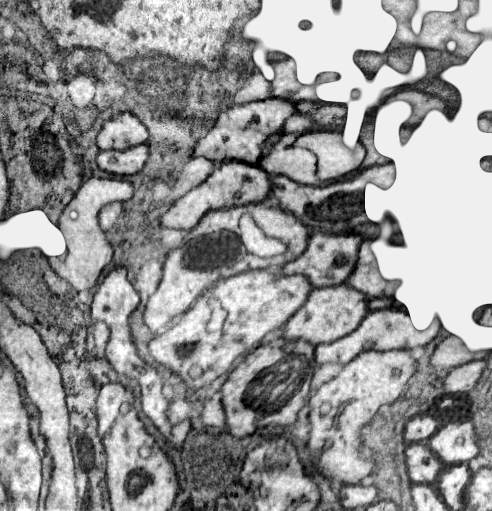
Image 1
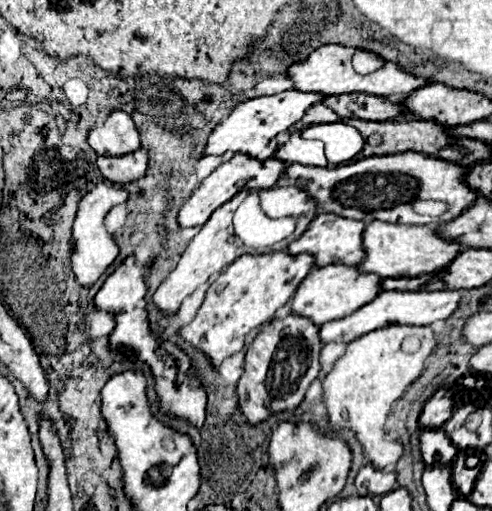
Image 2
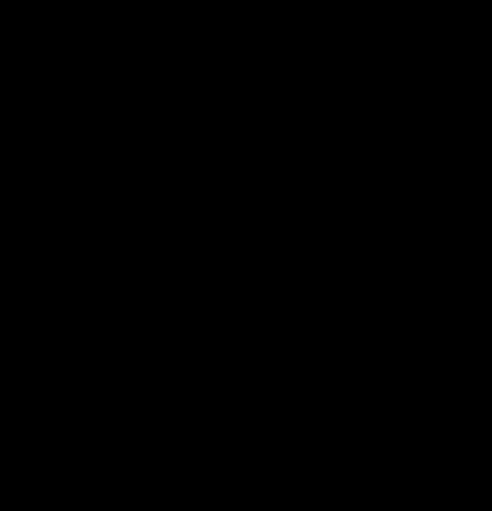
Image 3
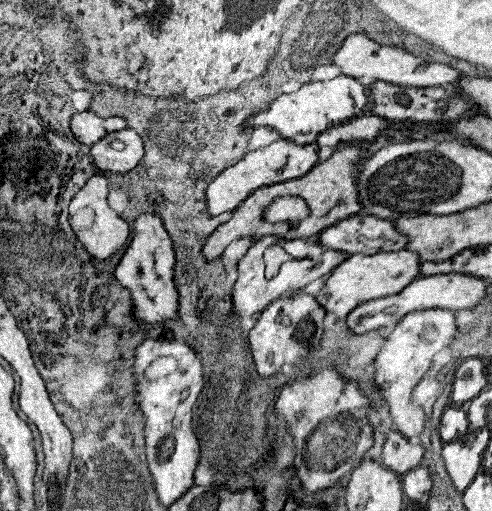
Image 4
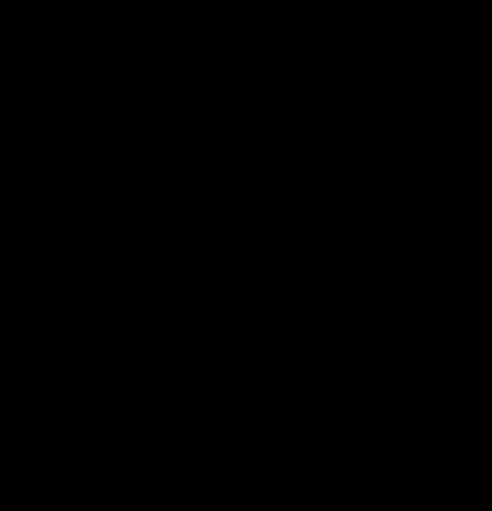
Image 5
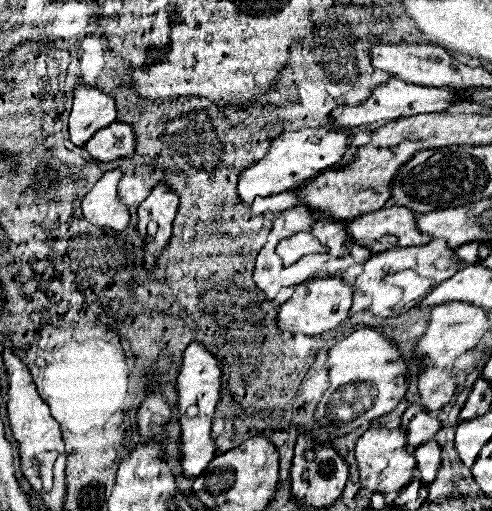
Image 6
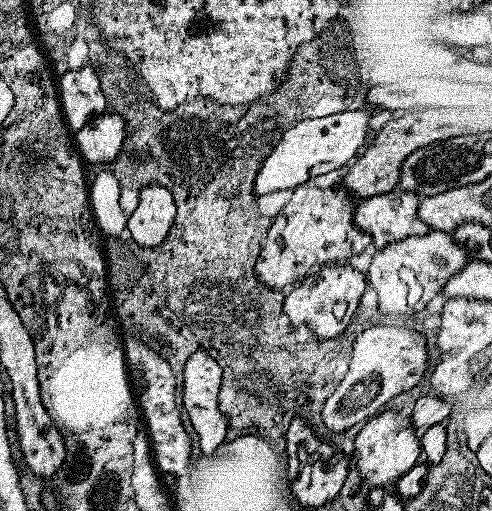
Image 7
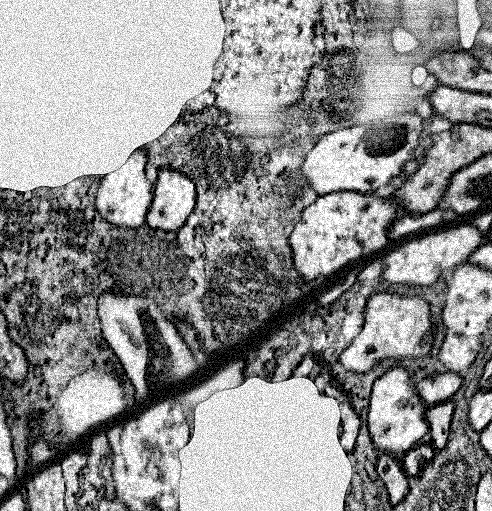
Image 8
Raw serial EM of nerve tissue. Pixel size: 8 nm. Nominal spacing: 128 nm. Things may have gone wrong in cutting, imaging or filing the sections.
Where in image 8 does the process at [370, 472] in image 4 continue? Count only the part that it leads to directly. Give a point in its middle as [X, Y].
[397, 422]

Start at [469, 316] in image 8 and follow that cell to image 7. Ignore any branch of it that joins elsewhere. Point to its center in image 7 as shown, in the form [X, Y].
[468, 327]

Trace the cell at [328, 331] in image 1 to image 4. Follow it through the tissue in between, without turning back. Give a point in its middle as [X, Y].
[359, 279]

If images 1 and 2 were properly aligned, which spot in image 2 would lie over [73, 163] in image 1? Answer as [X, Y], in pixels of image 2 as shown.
[77, 168]

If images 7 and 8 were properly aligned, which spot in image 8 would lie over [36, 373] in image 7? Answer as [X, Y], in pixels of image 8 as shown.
[36, 386]

